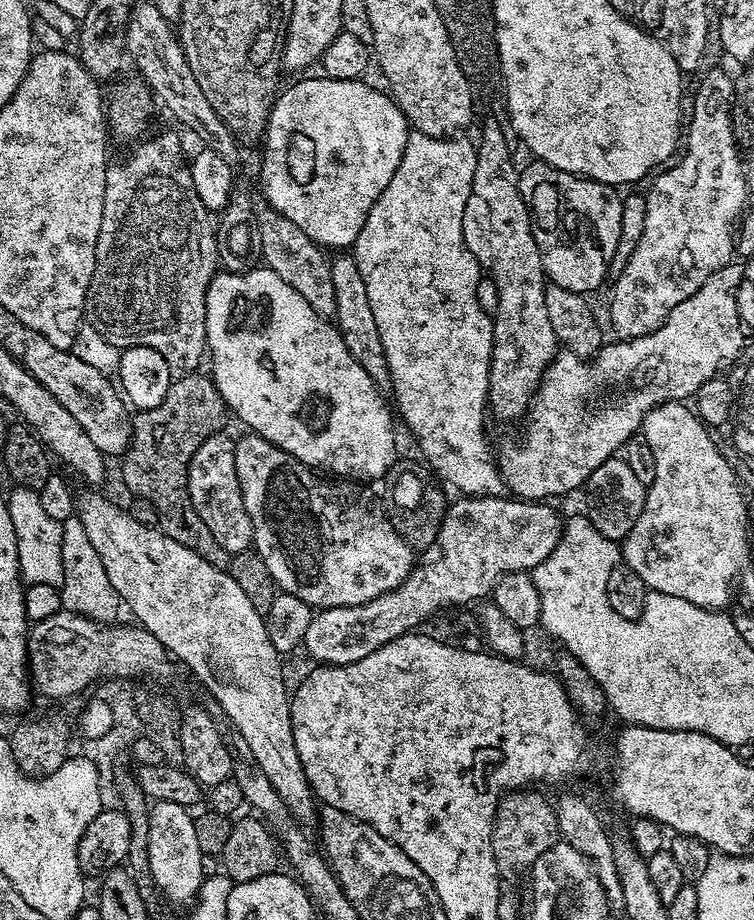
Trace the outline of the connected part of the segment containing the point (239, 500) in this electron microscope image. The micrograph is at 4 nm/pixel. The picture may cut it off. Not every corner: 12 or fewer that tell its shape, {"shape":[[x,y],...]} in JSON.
{"shape":[[233,437],[206,438],[188,467],[198,518],[230,554],[253,547]]}

